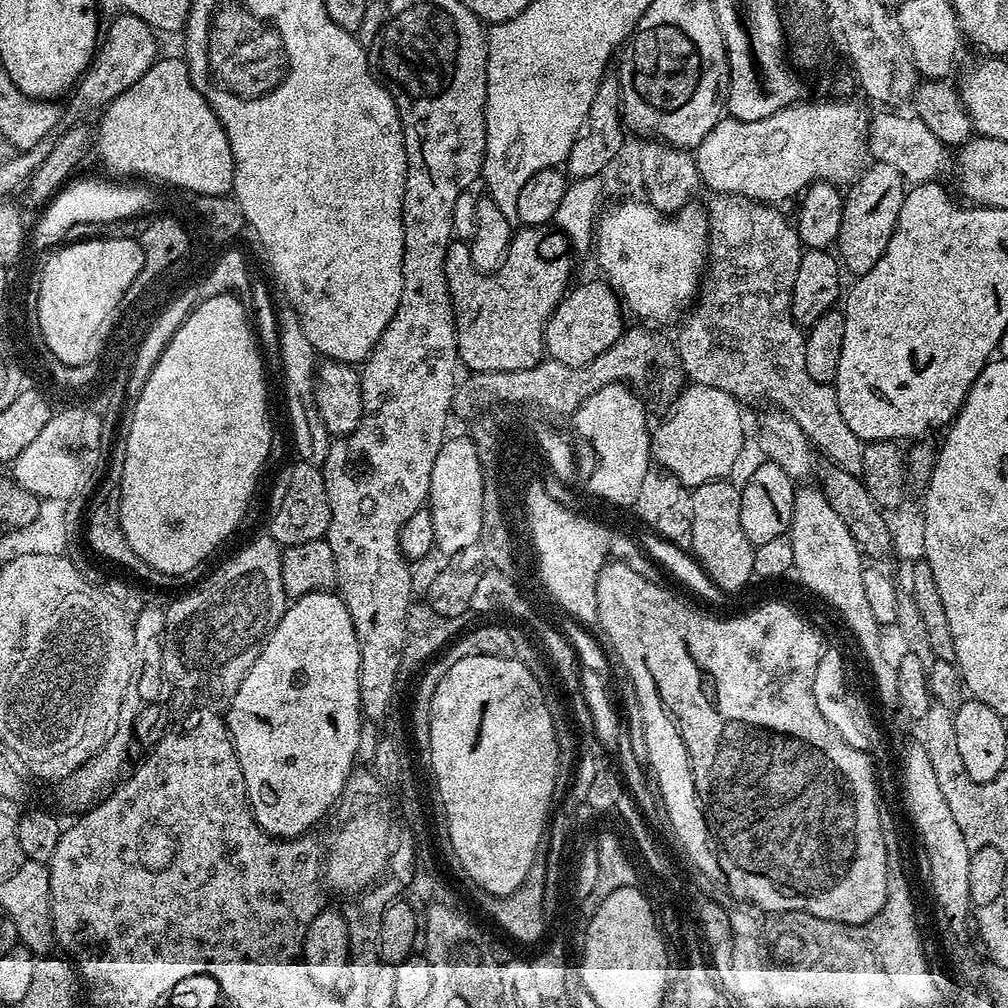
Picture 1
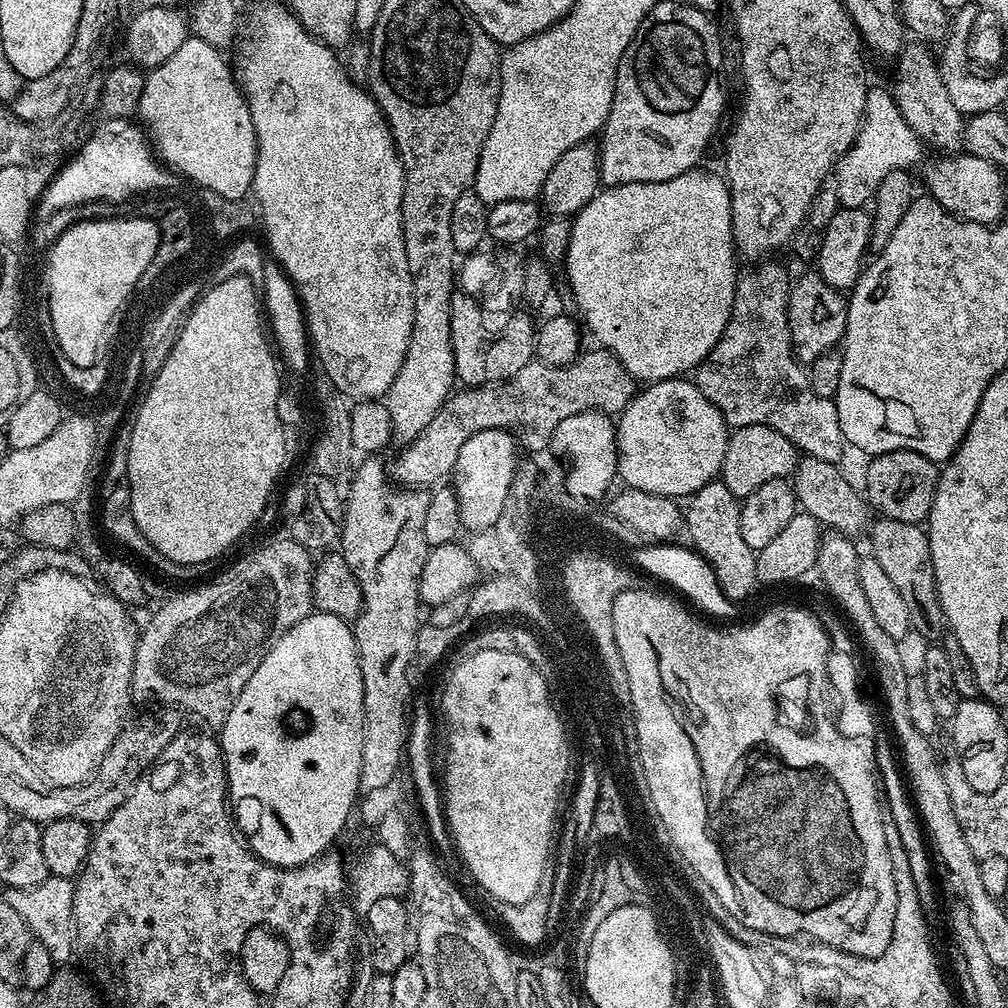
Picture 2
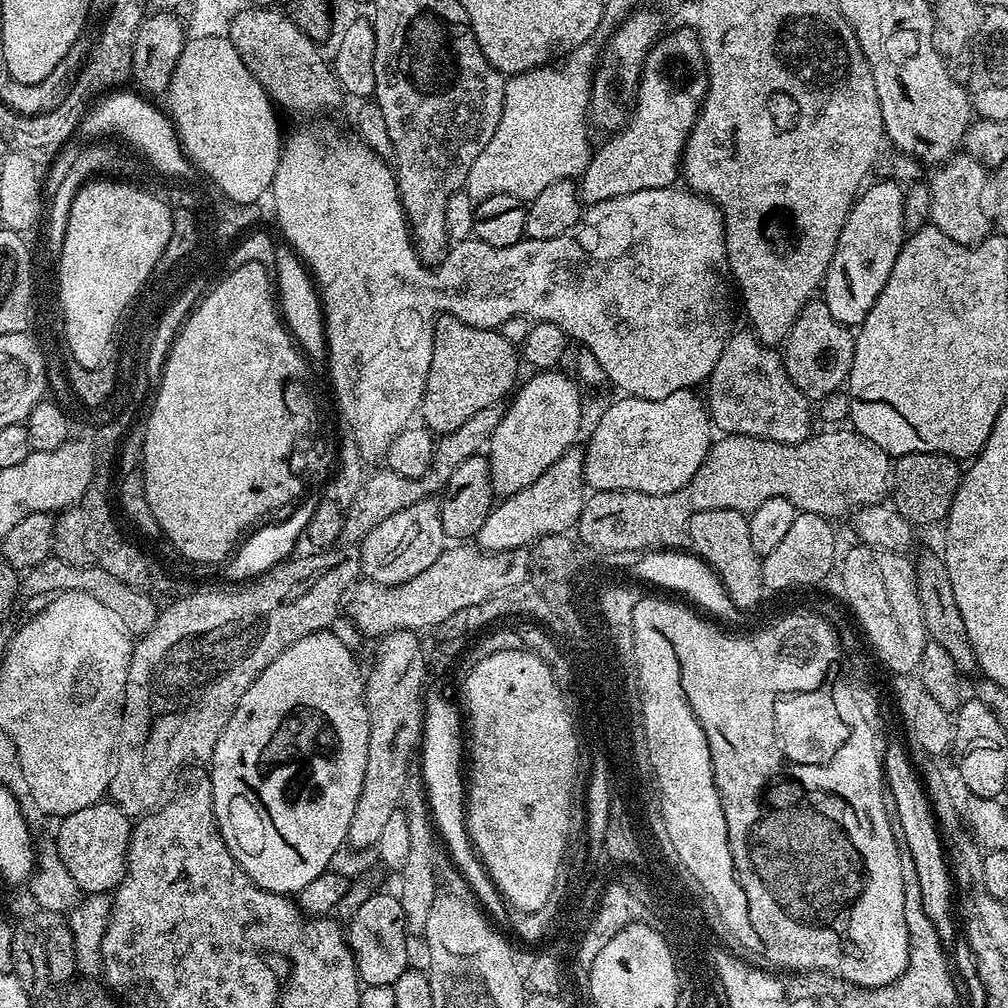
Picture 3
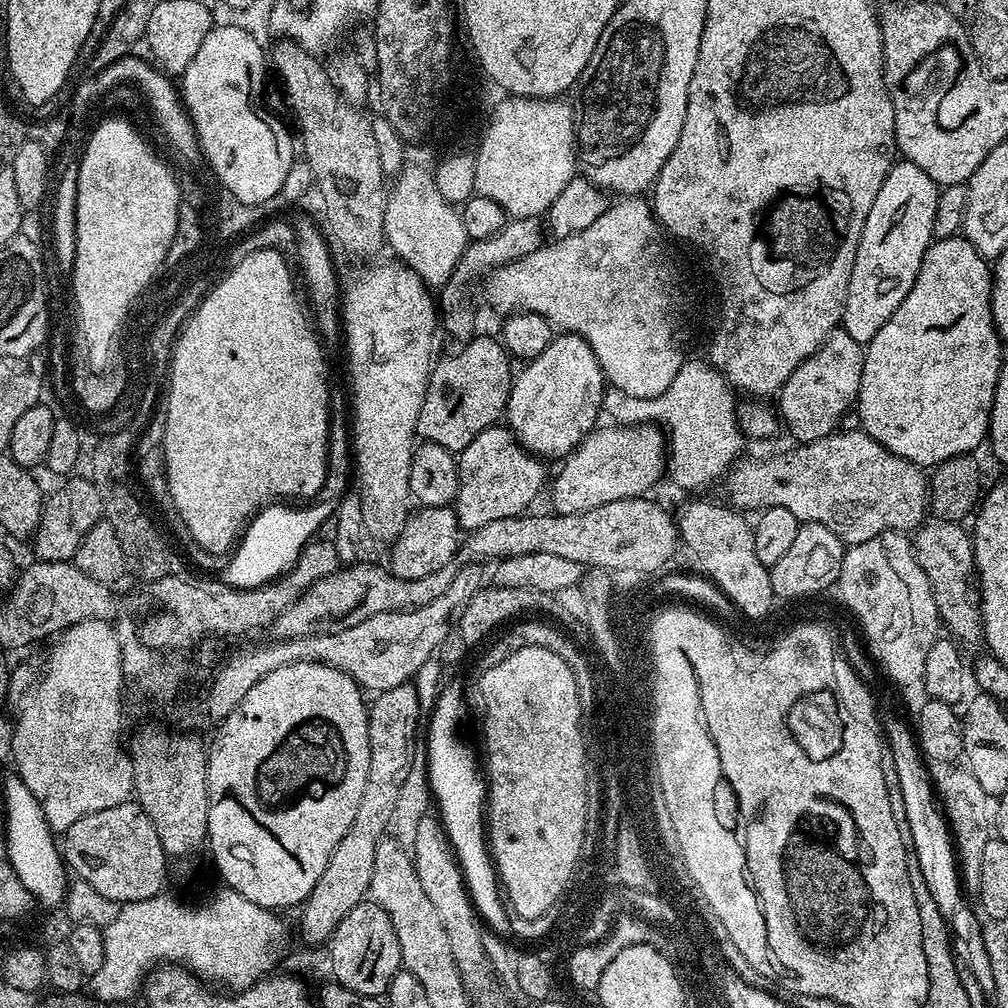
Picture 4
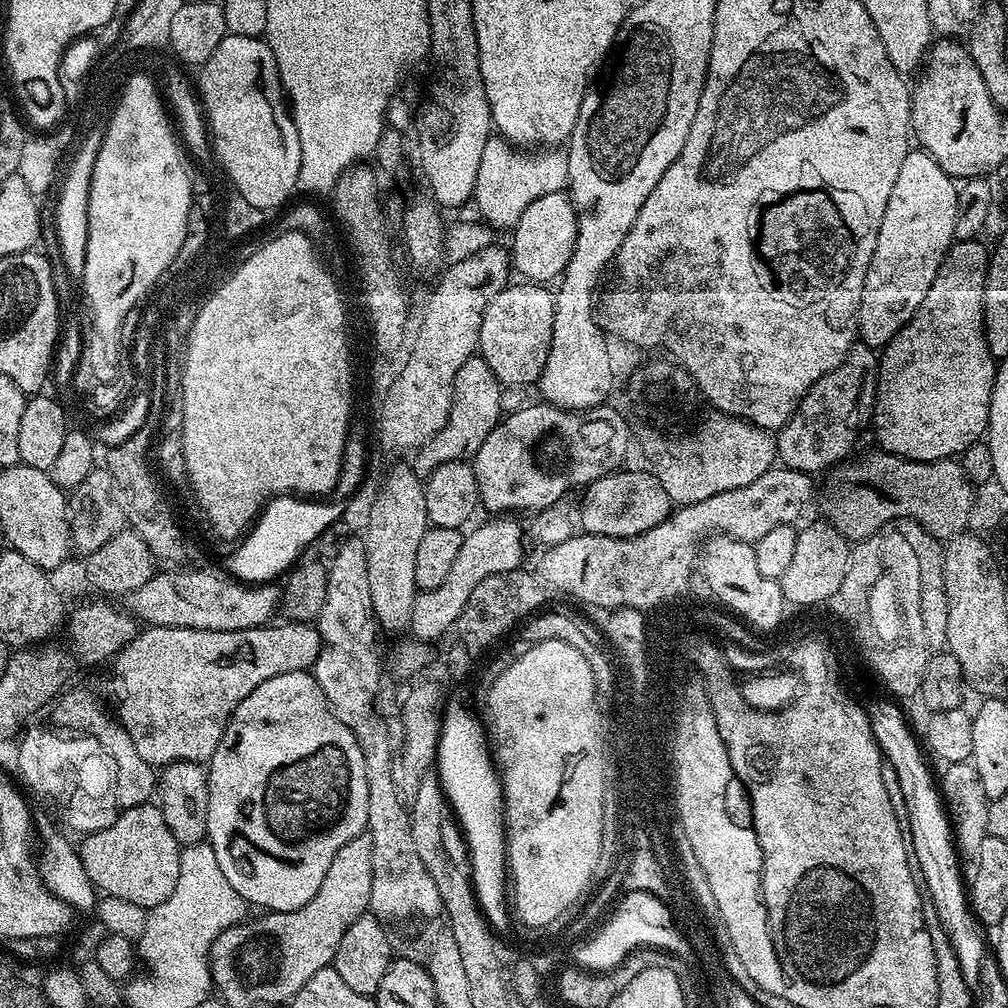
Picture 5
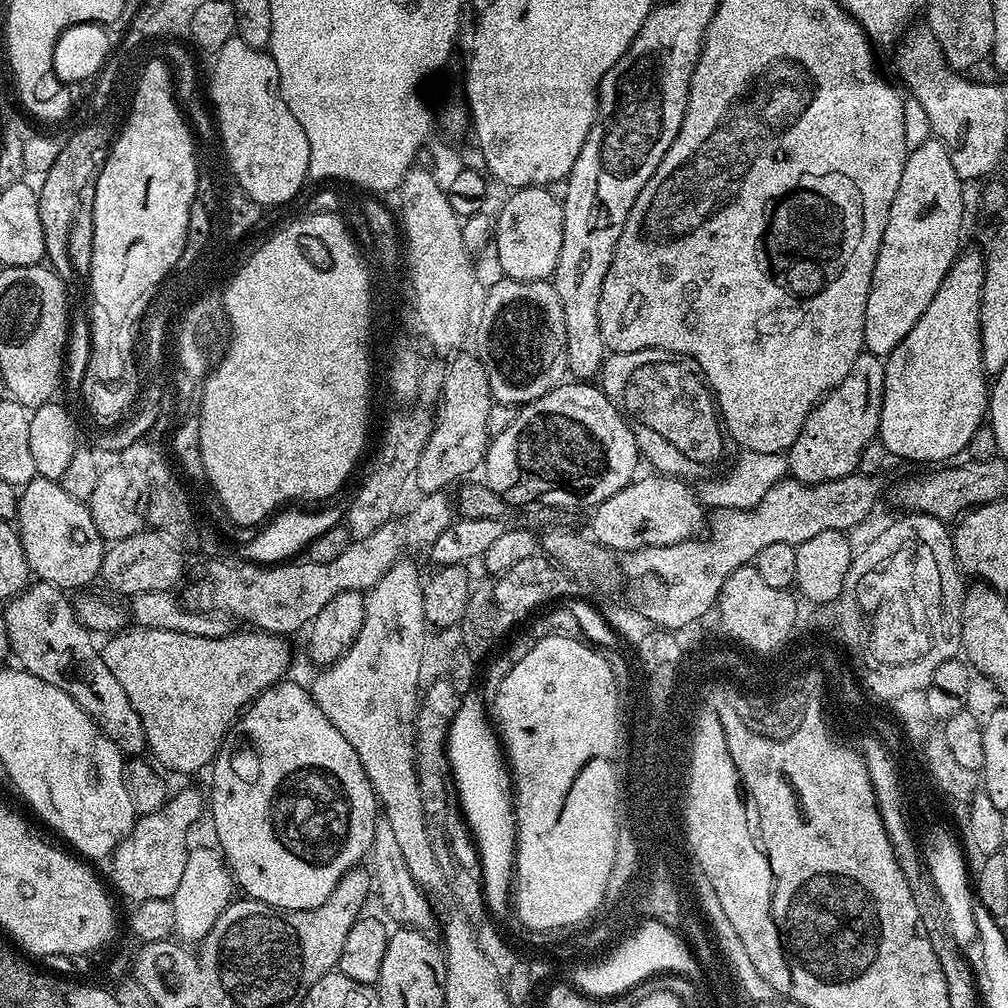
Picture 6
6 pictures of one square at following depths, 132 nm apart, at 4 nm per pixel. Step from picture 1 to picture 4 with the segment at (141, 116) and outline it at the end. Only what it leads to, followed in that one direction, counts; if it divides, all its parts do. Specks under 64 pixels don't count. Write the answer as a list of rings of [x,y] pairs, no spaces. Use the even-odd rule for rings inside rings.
[[[217,23],[210,30],[210,34],[206,34],[206,39],[202,42],[202,47],[198,49],[198,54],[194,54],[194,62],[190,62],[190,66],[186,66],[186,70],[182,74],[183,80],[182,99],[184,108],[188,111],[188,116],[192,120],[192,125],[196,131],[195,143],[198,145],[198,148],[204,151],[204,156],[208,159],[208,164],[212,167],[213,174],[224,183],[221,184],[223,191],[232,194],[238,202],[255,206],[264,206],[267,200],[272,200],[275,196],[279,197],[284,190],[286,174],[290,174],[290,170],[294,167],[294,160],[292,160],[292,136],[284,129],[284,124],[278,117],[271,116],[264,109],[264,100],[260,97],[264,92],[264,52],[260,49],[259,42],[246,29],[239,28],[236,24]]]

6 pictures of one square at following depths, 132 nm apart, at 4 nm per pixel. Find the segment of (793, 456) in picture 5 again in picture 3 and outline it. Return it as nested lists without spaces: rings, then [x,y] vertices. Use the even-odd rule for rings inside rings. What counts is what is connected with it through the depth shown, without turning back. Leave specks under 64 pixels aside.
[[[809,299],[808,305],[796,315],[794,326],[782,342],[786,374],[809,401],[822,401],[830,393],[841,391],[845,387],[850,366],[854,362],[855,345],[853,333],[840,324],[834,314],[830,314],[823,299]]]

